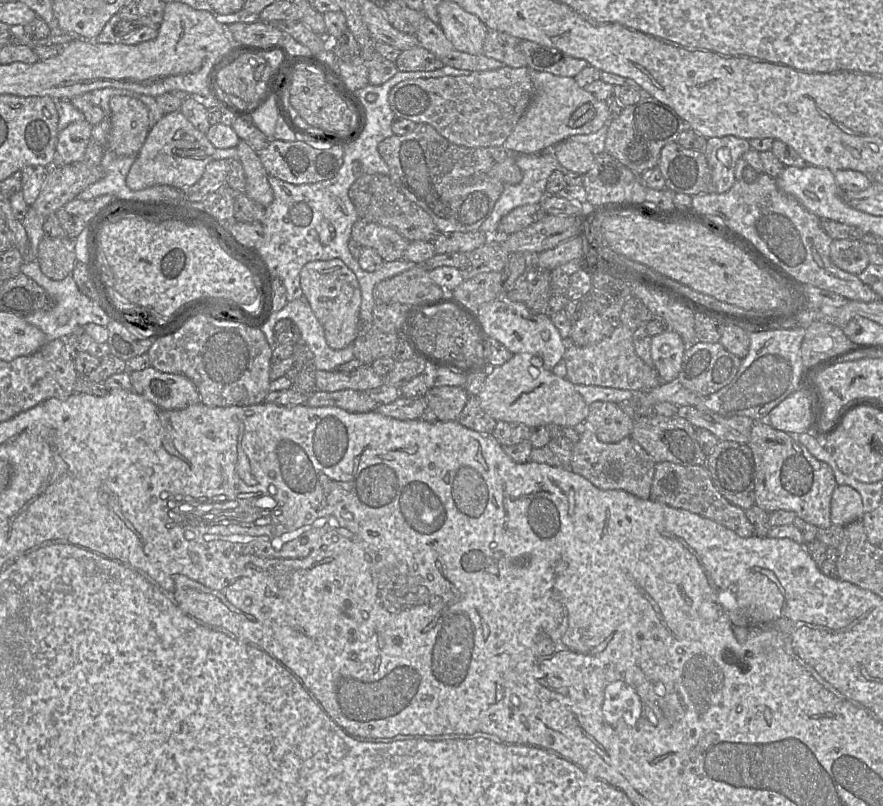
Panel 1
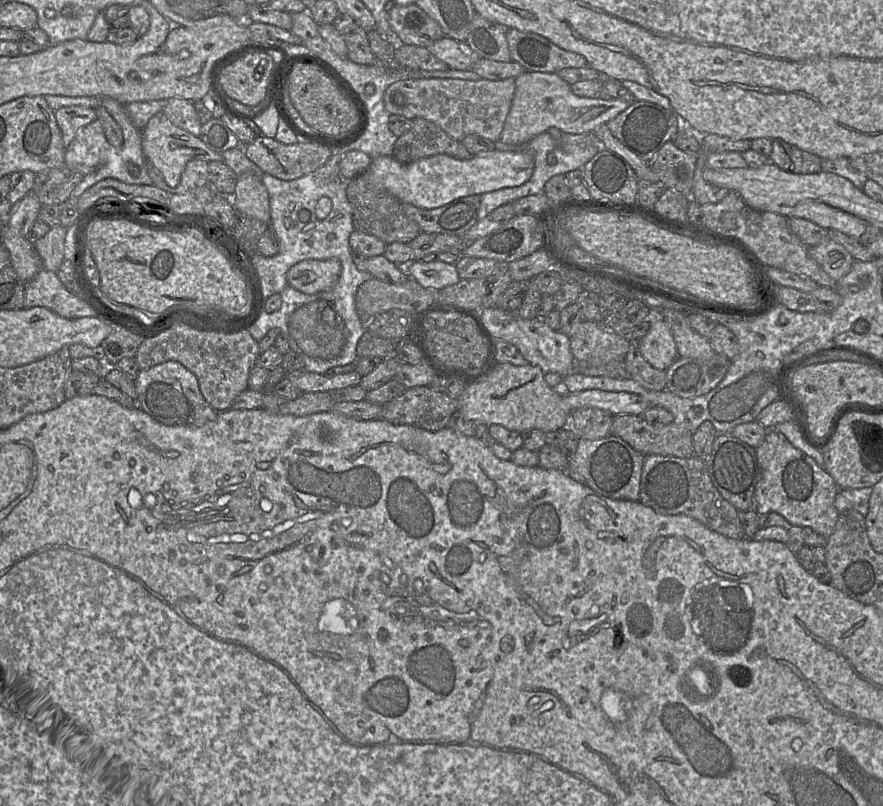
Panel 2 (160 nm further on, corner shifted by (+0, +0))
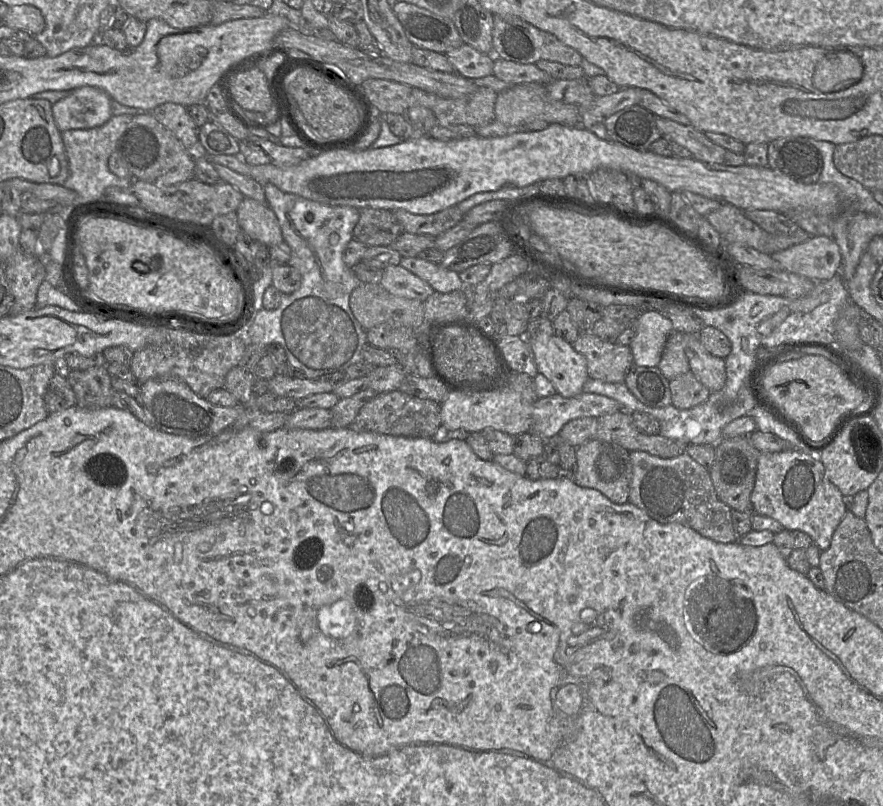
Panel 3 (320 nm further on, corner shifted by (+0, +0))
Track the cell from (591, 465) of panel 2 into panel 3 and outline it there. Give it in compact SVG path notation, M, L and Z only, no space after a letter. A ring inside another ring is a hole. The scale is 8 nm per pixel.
M593 438L576 448L576 459L573 480L577 485L595 489L615 504L629 503L632 463L628 450L618 444Z

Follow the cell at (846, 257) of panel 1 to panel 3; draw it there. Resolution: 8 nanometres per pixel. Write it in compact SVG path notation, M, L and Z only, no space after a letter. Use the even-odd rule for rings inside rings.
M826 236L807 241L771 255L778 268L809 279L828 281L840 272L842 257L836 242Z

